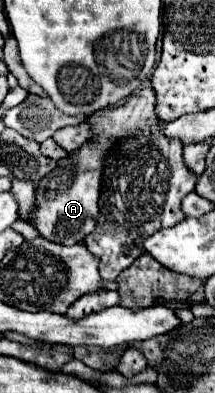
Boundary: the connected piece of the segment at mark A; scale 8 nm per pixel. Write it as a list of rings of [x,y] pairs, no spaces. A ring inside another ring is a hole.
[[[141,89],[135,91],[123,105],[97,111],[85,119],[91,127],[91,141],[79,147],[75,153],[69,153],[65,159],[57,161],[57,167],[45,175],[37,187],[37,205],[39,219],[35,219],[35,229],[49,241],[75,245],[83,243],[83,239],[97,227],[99,217],[99,195],[101,195],[101,179],[109,153],[117,145],[117,141],[125,137],[133,137],[137,133],[155,133],[161,129],[163,121],[155,111],[155,91]]]

